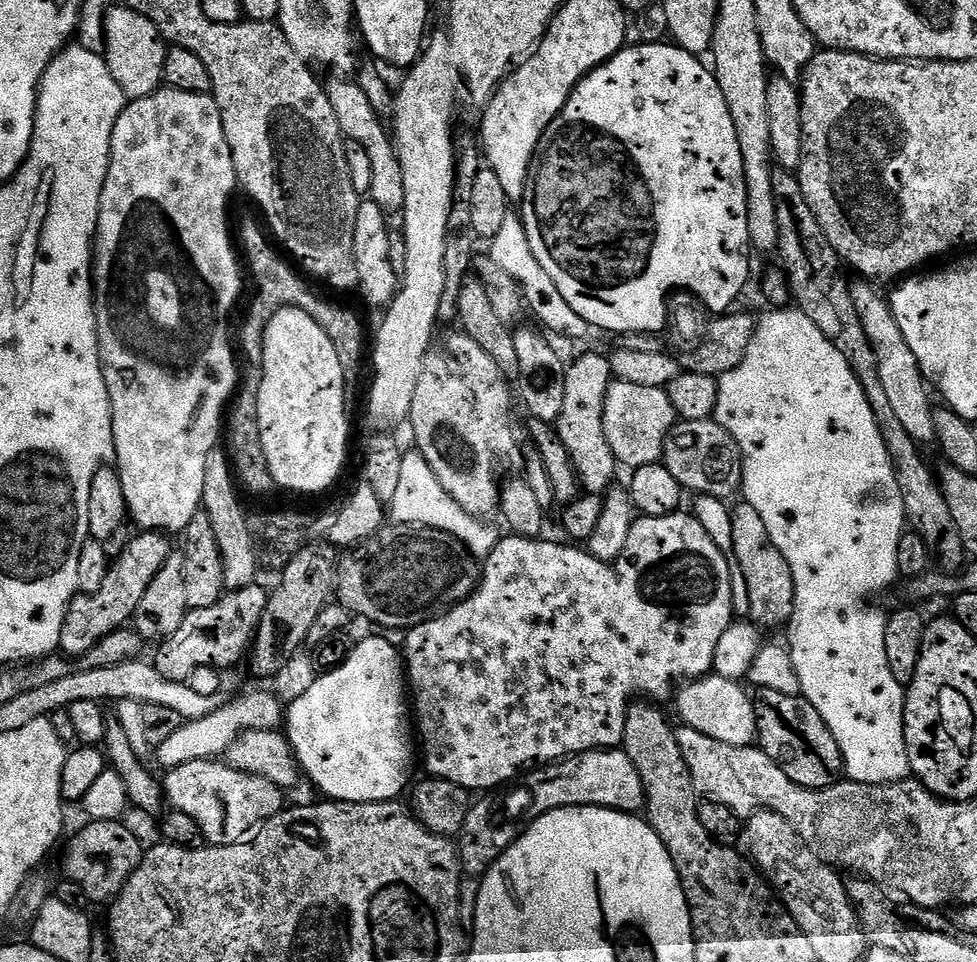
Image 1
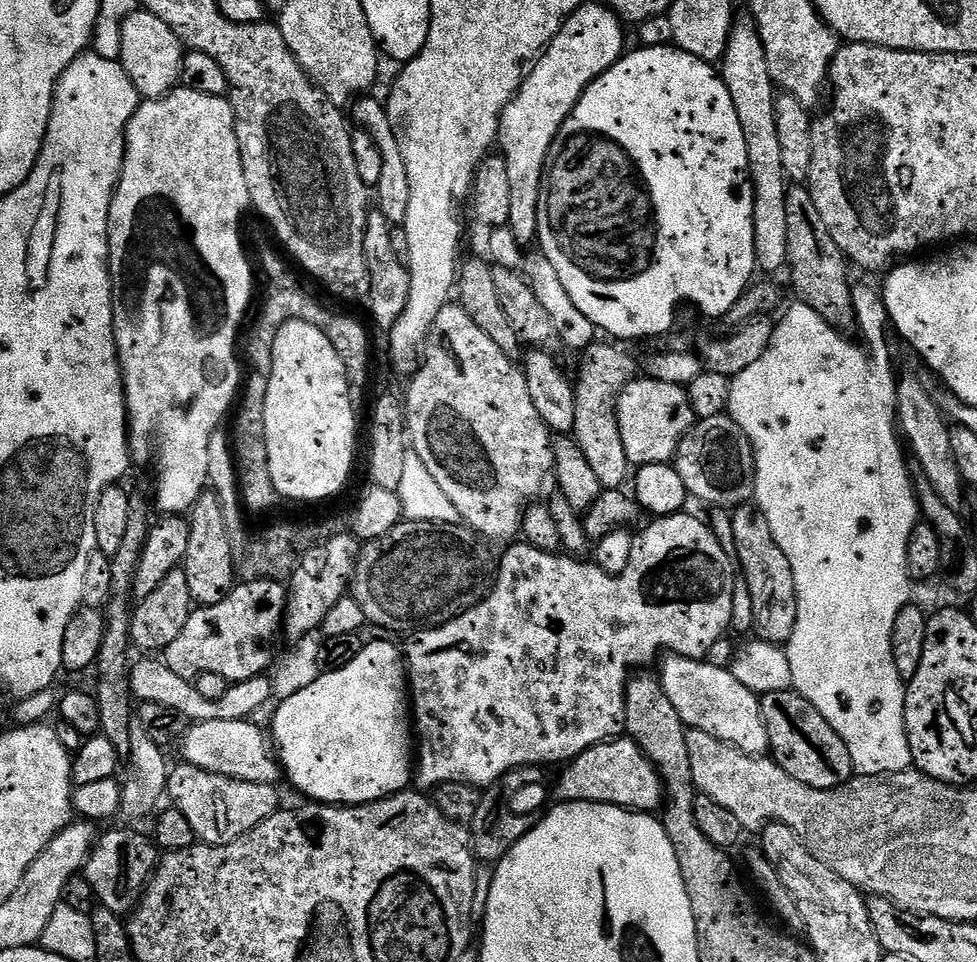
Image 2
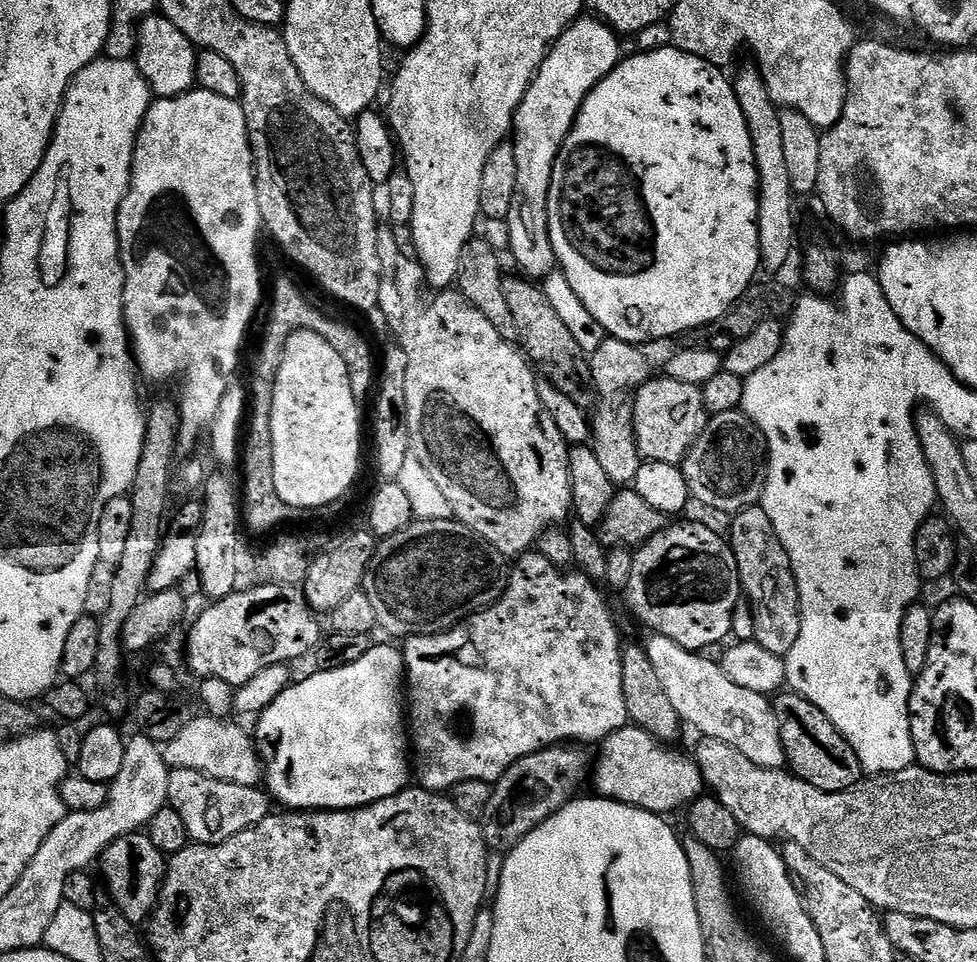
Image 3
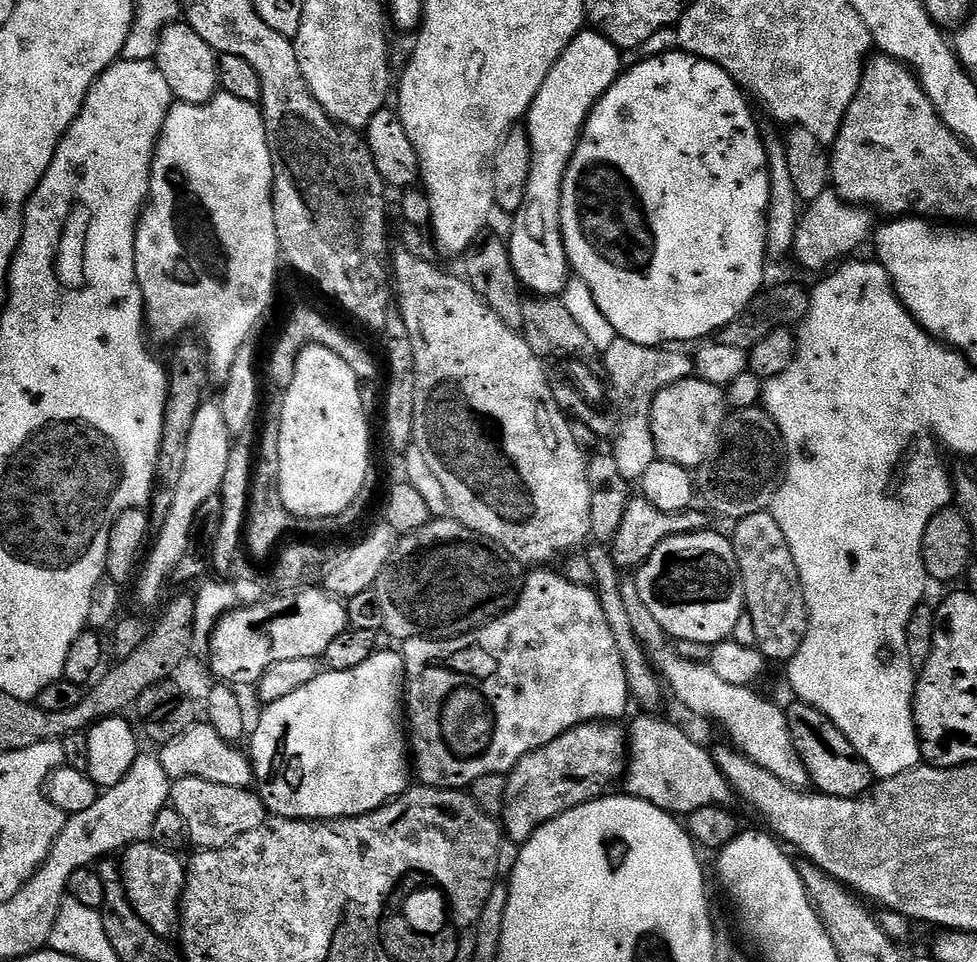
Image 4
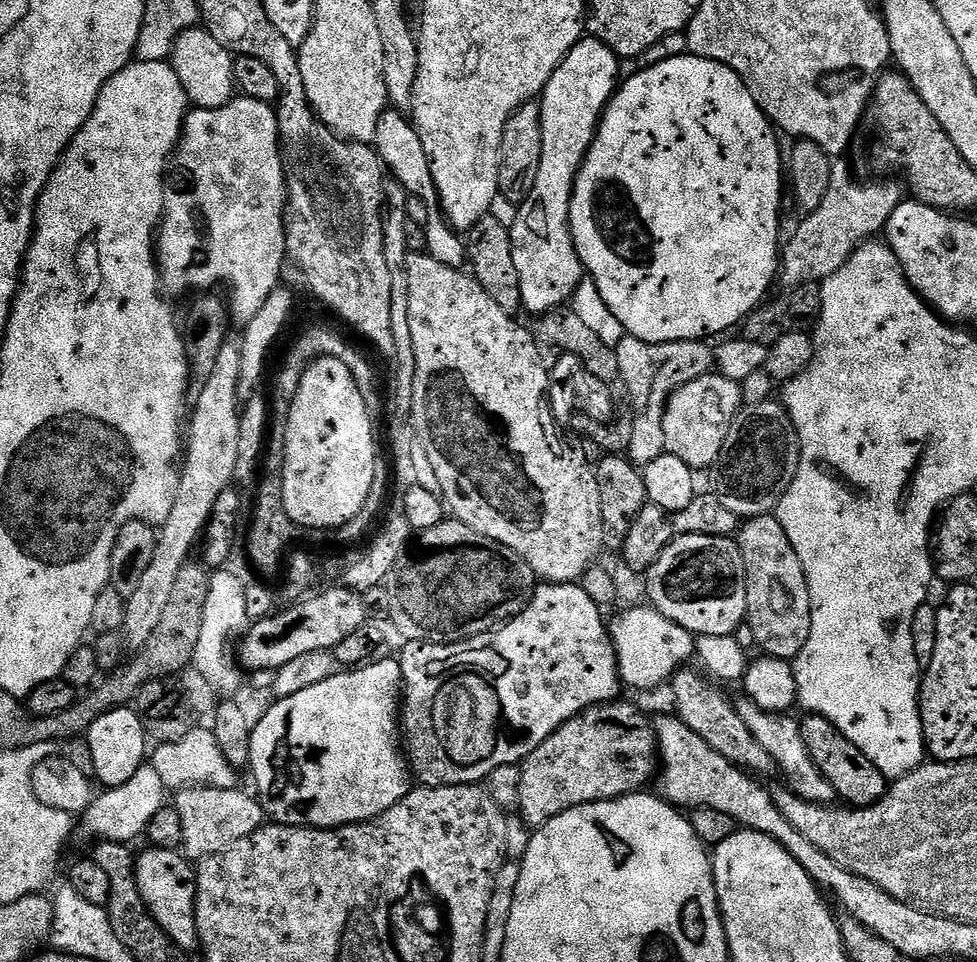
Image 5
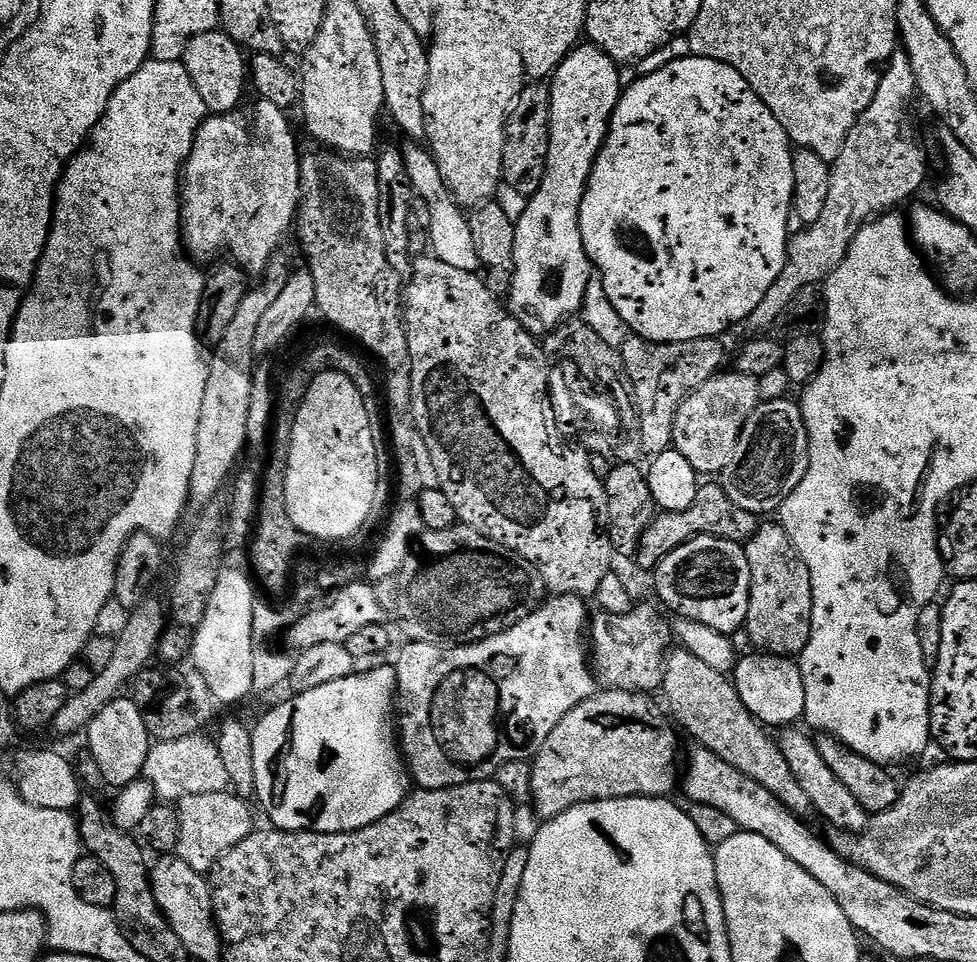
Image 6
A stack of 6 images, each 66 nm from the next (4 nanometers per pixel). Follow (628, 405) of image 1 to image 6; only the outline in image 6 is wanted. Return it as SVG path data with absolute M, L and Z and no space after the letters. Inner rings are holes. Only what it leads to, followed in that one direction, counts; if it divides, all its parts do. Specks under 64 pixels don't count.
M724 370L711 376L702 386L693 388L678 406L674 418L672 448L694 466L697 474L719 474L730 462L734 446L738 446L746 418L761 404L758 379L735 370Z

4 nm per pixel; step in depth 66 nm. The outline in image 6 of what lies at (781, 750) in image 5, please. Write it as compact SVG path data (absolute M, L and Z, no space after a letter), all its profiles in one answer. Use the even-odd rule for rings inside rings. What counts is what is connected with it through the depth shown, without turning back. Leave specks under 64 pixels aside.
M796 726L785 727L779 733L778 743L782 754L786 756L786 762L790 762L790 770L794 770L794 778L798 778L798 784L802 786L802 790L806 790L806 798L810 798L817 813L820 811L822 819L833 824L833 829L842 832L863 832L870 823L869 812L858 802L846 782L839 780L834 770L826 766L822 754L818 754L815 739L811 735L808 737L806 733L799 732L798 729Z

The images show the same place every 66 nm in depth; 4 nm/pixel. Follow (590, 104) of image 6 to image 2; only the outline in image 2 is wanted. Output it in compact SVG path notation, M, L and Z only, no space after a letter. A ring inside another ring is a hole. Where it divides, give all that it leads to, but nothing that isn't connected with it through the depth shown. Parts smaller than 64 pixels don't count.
M603 2L596 4L581 3L574 14L570 14L560 27L560 33L548 43L548 49L543 52L540 59L532 65L520 83L520 89L504 111L500 114L500 135L498 148L506 162L506 174L510 176L510 218L508 224L513 229L535 229L536 215L538 214L538 202L540 201L540 183L544 180L544 160L548 157L550 146L566 118L574 110L578 98L588 87L598 79L610 66L614 66L625 55L623 50L623 34L625 29L622 21L615 12L604 5Z

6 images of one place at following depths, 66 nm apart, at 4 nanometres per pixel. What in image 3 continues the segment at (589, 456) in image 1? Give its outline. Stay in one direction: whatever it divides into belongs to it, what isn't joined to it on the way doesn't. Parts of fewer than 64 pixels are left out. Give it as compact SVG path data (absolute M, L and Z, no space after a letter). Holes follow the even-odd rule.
M607 338L590 356L592 384L600 395L600 405L596 413L592 412L590 416L591 443L595 447L598 462L602 462L602 470L606 470L617 486L631 485L642 463L632 425L632 398L636 389L654 376L652 364L644 352L647 351L643 347Z

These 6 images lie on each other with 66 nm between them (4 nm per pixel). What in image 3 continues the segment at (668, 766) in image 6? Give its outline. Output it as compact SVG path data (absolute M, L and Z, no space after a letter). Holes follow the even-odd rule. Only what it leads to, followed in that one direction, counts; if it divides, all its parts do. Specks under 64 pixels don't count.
M557 746L543 748L540 752L530 754L514 766L510 766L492 784L490 802L482 817L484 838L493 849L507 850L513 848L530 830L542 826L564 804L581 795L580 787L590 780L590 756L580 746Z

